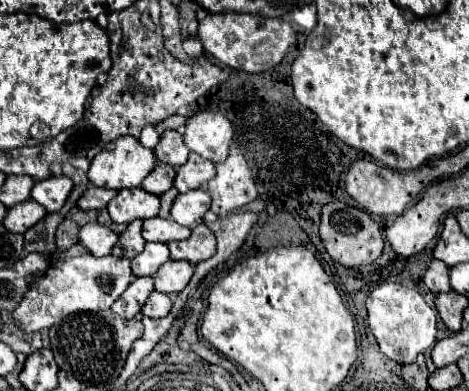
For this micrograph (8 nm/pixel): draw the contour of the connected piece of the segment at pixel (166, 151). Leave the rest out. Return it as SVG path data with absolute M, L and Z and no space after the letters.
M167 130L155 148L157 160L171 164L173 168L183 166L189 160L189 154L191 154L191 150L185 146L183 136L177 130Z

